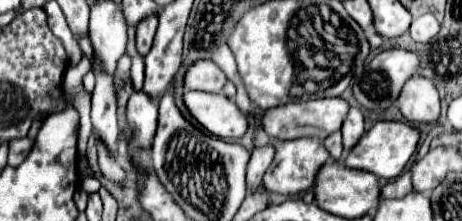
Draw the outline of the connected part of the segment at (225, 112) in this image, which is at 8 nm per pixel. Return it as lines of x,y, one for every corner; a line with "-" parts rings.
185,91
183,103
191,117
215,137
239,139
247,131
247,117
223,93

